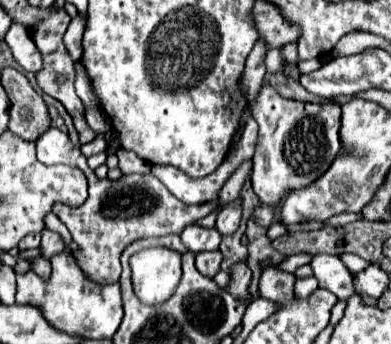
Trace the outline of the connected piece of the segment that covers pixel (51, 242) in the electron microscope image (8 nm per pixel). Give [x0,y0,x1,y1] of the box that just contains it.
[41,228,65,258]

